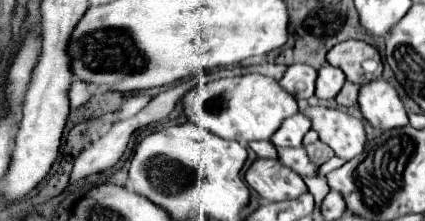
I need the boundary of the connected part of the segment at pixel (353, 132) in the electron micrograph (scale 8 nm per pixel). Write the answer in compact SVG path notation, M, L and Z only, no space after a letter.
M324 104L306 106L304 112L312 122L312 130L318 132L320 142L328 144L338 158L352 160L364 150L364 118L356 118Z

